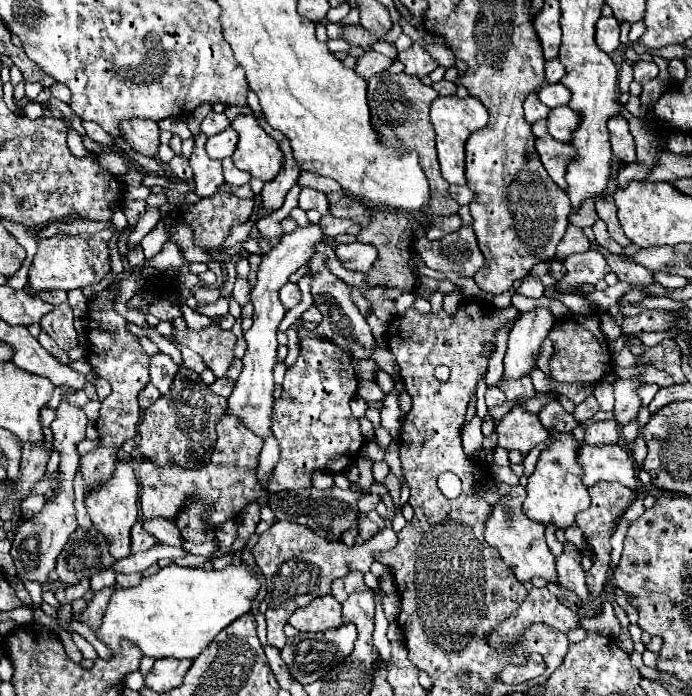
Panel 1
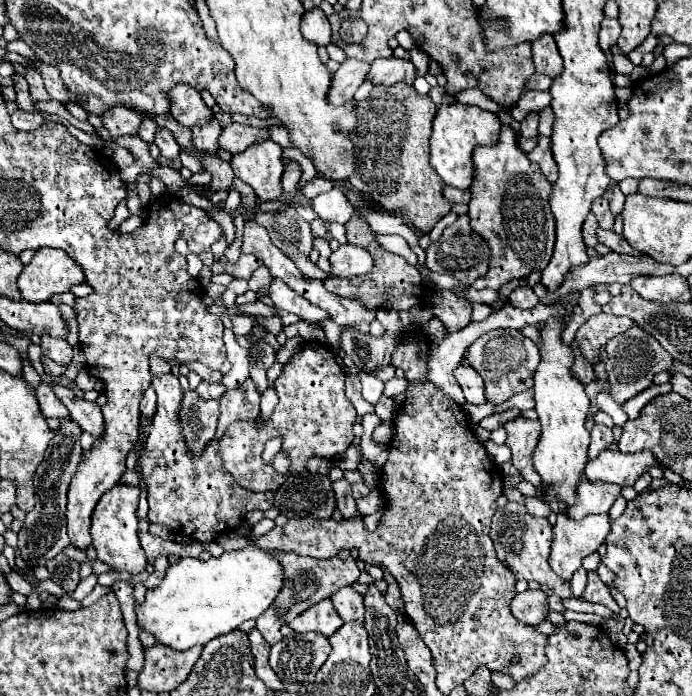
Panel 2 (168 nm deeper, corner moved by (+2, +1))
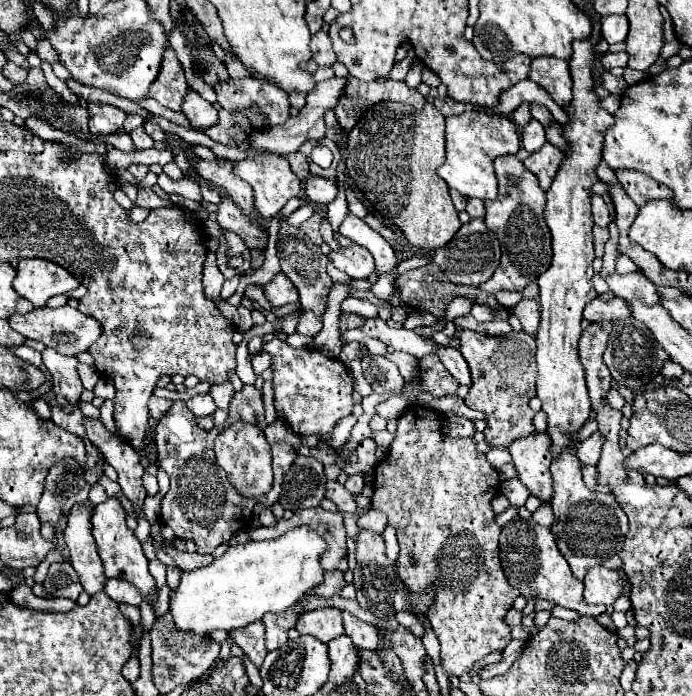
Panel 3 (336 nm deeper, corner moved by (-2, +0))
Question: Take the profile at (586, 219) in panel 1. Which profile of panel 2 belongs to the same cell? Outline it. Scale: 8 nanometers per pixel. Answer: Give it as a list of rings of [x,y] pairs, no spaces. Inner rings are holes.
[[[588,213],[584,225],[582,225],[582,237],[584,237],[584,243],[588,247],[596,247],[598,239],[596,239],[596,227],[598,227],[598,221],[594,217],[594,213]]]

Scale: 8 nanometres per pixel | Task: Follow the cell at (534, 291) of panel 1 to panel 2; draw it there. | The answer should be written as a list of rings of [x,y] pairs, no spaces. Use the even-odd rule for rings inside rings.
[[[518,287],[516,291],[510,293],[508,299],[514,307],[520,307],[520,309],[532,309],[538,305],[538,297],[532,287]]]

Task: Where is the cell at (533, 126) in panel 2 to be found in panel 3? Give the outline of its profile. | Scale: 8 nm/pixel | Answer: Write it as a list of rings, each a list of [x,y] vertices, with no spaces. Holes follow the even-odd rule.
[[[530,120],[528,126],[522,130],[522,146],[528,150],[528,152],[536,152],[540,150],[542,146],[546,144],[546,138],[544,138],[544,126],[536,120]]]

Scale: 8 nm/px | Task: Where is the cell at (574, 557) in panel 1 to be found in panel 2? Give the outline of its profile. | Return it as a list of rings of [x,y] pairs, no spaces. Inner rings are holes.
[[[560,505],[558,521],[554,525],[554,537],[552,537],[552,551],[550,551],[550,567],[564,579],[570,581],[574,571],[582,567],[582,559],[596,551],[600,543],[604,543],[606,535],[610,531],[610,521],[608,515],[586,515],[582,521],[572,521],[566,515],[566,507]]]

